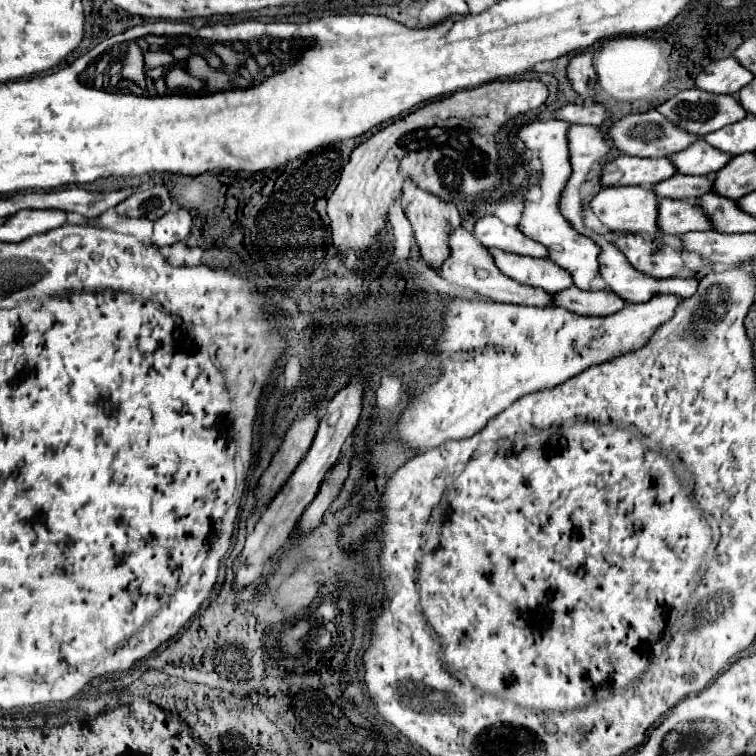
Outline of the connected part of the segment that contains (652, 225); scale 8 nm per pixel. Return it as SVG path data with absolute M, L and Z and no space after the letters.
M608 186L602 188L590 202L592 212L606 224L612 232L634 232L634 234L658 234L656 228L656 204L658 196L646 186Z

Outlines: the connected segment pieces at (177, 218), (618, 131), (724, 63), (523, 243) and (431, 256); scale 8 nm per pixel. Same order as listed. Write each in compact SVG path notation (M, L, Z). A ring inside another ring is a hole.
M180 208L176 212L168 212L160 220L154 222L152 244L154 246L170 246L178 240L184 240L190 234L190 228L192 228L192 218L190 218L188 210Z
M650 110L644 114L632 114L622 120L616 120L608 134L620 152L628 156L640 156L640 158L670 156L672 152L680 152L688 148L688 144L700 140L700 136L692 136L692 132L684 132L682 128L676 128L676 124L672 124L666 116L660 116L658 110Z
M734 56L716 60L704 68L704 72L698 74L696 78L696 88L714 92L714 94L736 94L740 92L746 84L752 82L752 72L748 72ZM728 86L738 86L738 88L728 88Z
M484 216L474 226L474 236L486 246L486 248L500 248L504 252L544 258L546 248L542 244L536 244L534 240L528 240L522 232L516 232L516 226L504 224L496 216Z
M406 180L404 192L402 192L402 208L406 212L406 218L412 224L412 230L414 230L414 236L416 236L422 260L432 270L440 268L440 264L450 256L450 242L448 240L450 240L452 230L462 226L462 220L460 220L460 214L458 214L456 206L450 204L450 202L442 202L440 198L428 194L426 190L420 190L410 180Z

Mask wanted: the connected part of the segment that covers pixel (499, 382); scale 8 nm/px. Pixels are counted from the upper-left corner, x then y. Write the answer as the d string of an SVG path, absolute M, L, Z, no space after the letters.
M660 294L644 304L628 304L620 312L610 316L582 316L560 306L530 308L530 306L460 300L460 298L452 298L446 302L448 302L448 314L444 320L446 332L438 342L444 374L440 376L438 382L430 384L422 396L416 396L410 402L410 406L402 412L400 424L396 426L394 432L410 448L428 450L444 444L446 440L460 440L474 436L490 418L506 410L516 398L542 388L552 388L584 372L584 368L614 360L614 356L622 356L626 352L642 348L650 340L652 332L656 332L654 328L662 326L674 316L680 298L672 294Z

